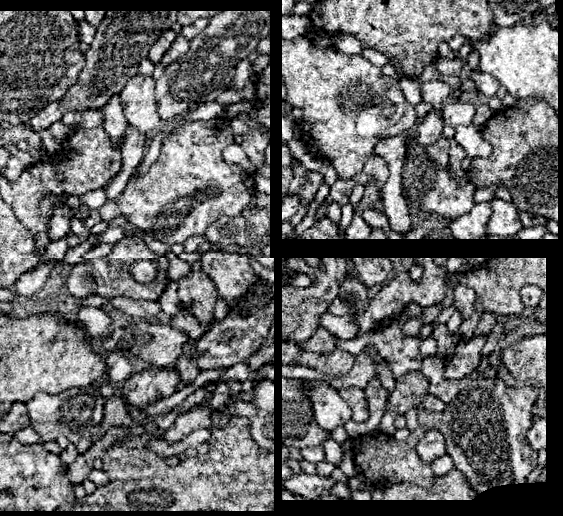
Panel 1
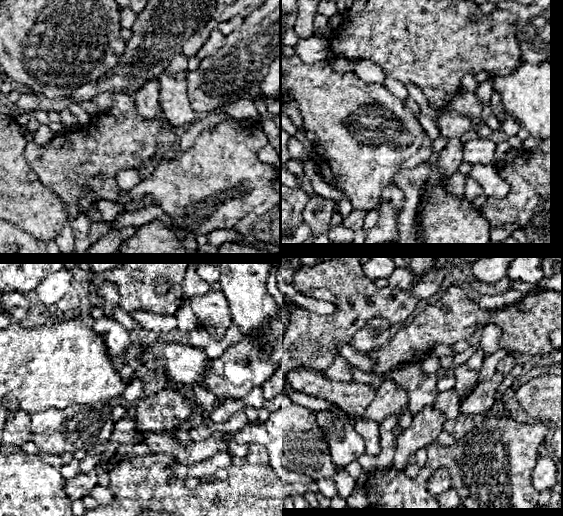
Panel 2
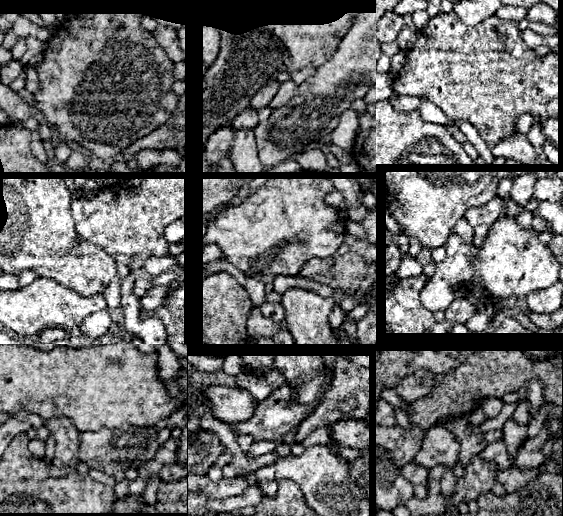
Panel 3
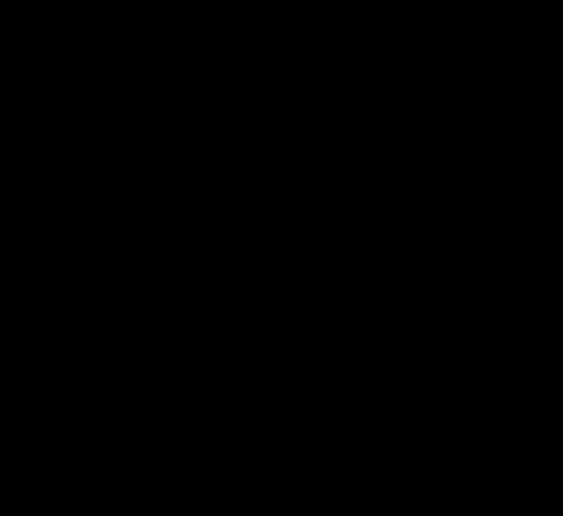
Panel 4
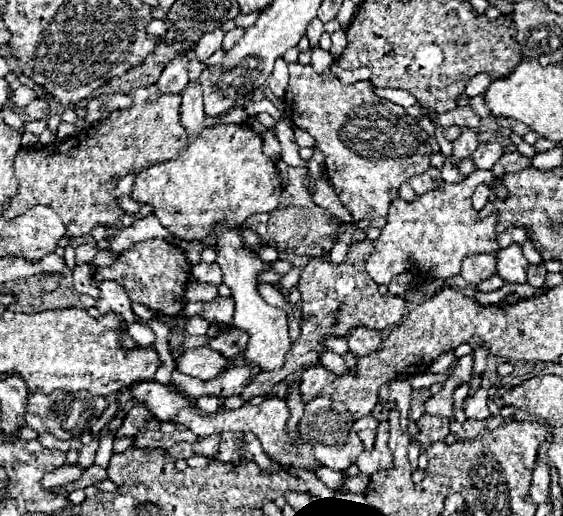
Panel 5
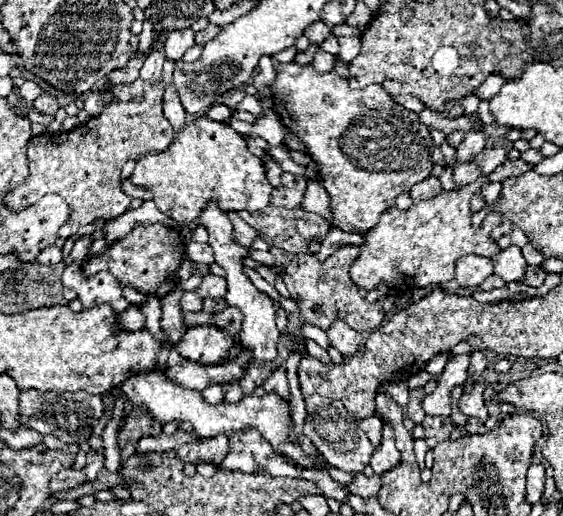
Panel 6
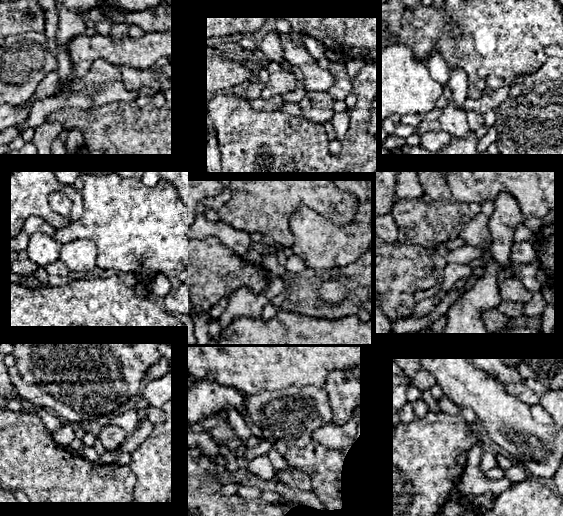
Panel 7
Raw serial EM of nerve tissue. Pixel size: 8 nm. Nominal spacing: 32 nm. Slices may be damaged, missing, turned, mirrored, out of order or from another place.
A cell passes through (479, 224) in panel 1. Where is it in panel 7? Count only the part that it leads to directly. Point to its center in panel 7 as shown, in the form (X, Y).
(79, 256)

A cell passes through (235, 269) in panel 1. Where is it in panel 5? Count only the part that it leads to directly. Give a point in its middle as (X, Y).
(269, 344)

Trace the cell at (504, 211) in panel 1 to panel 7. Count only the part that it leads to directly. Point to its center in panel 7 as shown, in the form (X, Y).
(41, 250)

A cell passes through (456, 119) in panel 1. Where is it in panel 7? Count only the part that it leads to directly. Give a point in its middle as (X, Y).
(433, 142)

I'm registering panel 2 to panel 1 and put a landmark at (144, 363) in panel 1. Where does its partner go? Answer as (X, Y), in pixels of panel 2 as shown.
(158, 381)

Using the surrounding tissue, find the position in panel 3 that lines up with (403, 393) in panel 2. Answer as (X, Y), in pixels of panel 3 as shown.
(452, 443)

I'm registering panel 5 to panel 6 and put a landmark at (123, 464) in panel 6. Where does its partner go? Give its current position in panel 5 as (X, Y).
(115, 459)

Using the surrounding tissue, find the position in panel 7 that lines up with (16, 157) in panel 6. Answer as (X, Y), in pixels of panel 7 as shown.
(144, 490)

